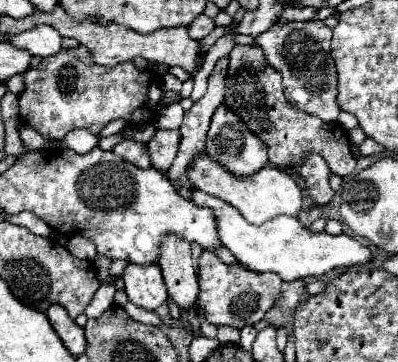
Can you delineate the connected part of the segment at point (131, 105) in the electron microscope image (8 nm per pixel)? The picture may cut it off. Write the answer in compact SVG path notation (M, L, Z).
M72 47L72 49L62 49L60 53L42 59L40 67L30 69L24 73L24 83L26 89L20 95L20 119L34 127L40 135L52 137L52 139L62 139L68 131L72 129L88 129L90 133L100 133L112 119L126 119L130 125L142 125L150 121L158 113L158 103L162 99L160 83L154 79L150 71L138 69L132 61L118 63L116 67L100 67L94 63L90 57L90 51L86 47Z

